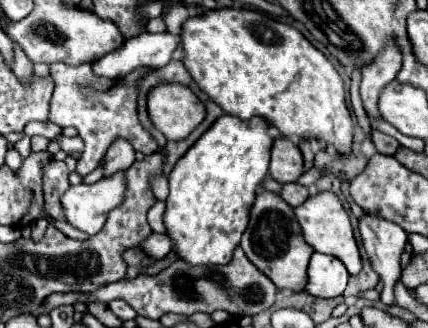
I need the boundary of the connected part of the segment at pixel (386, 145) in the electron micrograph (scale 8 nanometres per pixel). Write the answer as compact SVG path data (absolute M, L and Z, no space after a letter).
M373 130L373 144L375 144L379 154L387 154L387 156L393 156L401 146L395 138L391 138L391 136L383 134L383 132L377 132L377 130Z

